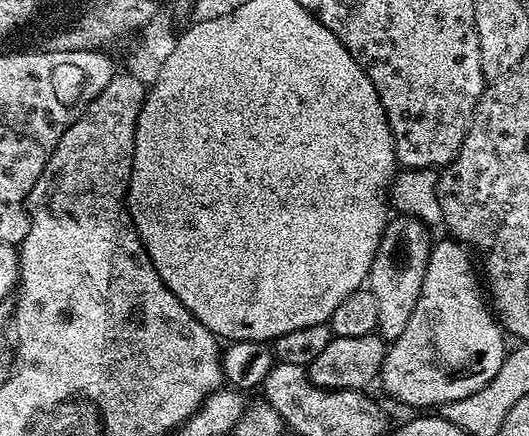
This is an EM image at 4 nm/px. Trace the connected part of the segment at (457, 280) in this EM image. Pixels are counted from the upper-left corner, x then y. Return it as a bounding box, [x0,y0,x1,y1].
[383,239,509,410]

